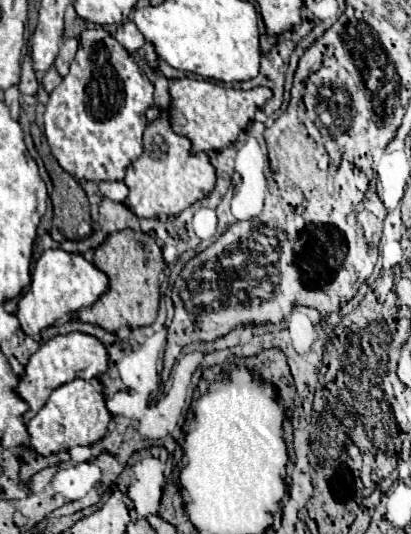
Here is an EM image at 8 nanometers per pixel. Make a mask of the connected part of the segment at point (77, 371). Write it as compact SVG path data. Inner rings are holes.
M71 332L71 334L65 334L65 336L51 338L47 344L43 344L29 358L29 364L25 368L25 376L21 376L21 382L17 386L17 392L31 406L29 412L25 414L25 420L31 420L41 410L41 406L45 406L49 394L55 388L59 388L61 384L71 382L75 378L83 378L83 380L99 378L107 370L107 364L109 364L107 348L95 336L89 336L89 334L83 334L83 332Z

